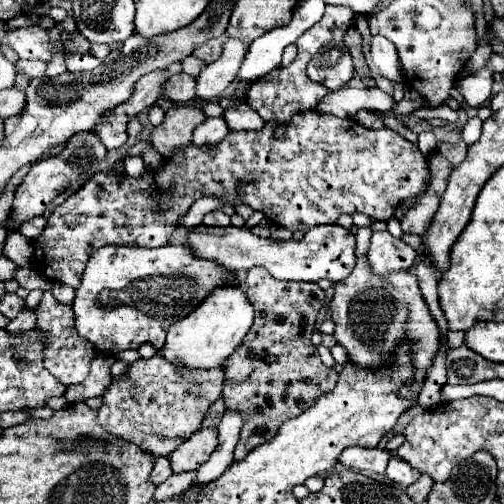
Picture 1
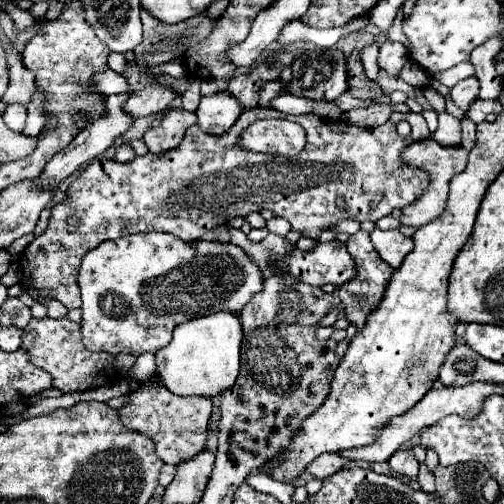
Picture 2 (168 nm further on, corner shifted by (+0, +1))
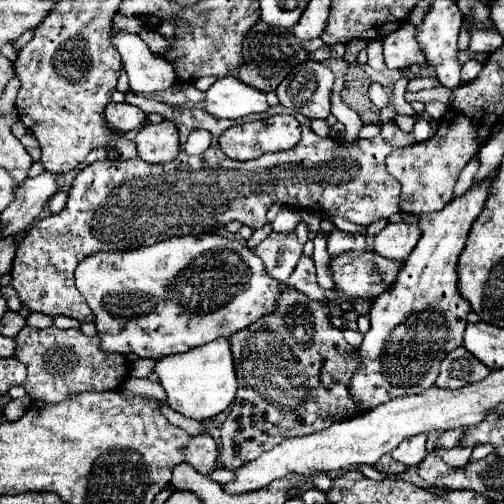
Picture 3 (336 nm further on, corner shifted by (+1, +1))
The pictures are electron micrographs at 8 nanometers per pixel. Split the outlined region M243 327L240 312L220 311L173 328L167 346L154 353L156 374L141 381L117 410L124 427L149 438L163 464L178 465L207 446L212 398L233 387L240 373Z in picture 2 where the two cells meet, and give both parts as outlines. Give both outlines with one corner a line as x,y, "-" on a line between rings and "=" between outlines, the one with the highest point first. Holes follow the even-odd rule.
220,311
200,318
193,318
173,328
172,338
167,346
154,353
156,375
165,383
168,392
181,396
219,396
225,388
233,387
240,373
240,356
243,342
243,327
240,312
=
153,374
126,395
128,401
117,410
124,427
149,438
163,464
178,465
193,458
207,446
207,432
212,425
213,401
208,396
181,396
168,392
159,375

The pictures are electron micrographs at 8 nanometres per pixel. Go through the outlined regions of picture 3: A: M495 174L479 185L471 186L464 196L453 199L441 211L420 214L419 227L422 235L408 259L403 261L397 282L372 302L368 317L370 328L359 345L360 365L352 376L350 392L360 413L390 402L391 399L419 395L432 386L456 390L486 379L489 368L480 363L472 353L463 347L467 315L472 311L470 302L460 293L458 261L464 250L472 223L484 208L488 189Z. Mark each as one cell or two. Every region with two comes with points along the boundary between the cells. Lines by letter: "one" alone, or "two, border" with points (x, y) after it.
A: two, border (462, 346), (454, 348), (442, 360), (434, 381), (435, 385)

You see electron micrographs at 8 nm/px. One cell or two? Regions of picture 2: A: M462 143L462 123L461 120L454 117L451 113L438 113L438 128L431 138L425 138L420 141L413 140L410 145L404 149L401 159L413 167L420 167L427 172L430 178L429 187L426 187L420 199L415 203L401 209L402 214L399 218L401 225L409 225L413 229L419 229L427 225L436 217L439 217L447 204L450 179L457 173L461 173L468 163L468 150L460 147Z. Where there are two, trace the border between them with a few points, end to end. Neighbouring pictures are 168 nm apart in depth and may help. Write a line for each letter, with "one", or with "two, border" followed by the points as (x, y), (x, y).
A: two, border (431, 138), (444, 146), (459, 146)

